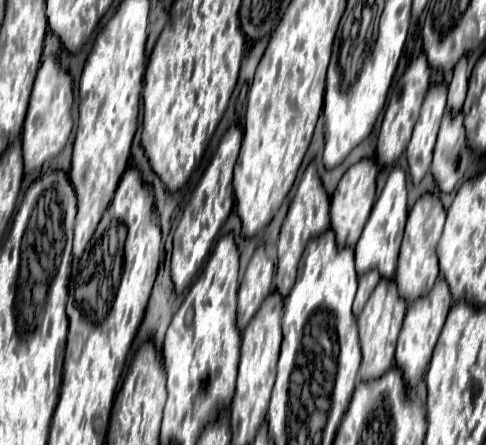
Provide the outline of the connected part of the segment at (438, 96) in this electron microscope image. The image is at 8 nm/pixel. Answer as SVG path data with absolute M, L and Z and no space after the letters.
M438 81L430 85L424 97L420 117L414 125L412 139L406 147L406 159L414 185L420 183L420 179L424 177L424 173L432 163L432 149L444 111L446 111L446 83Z

